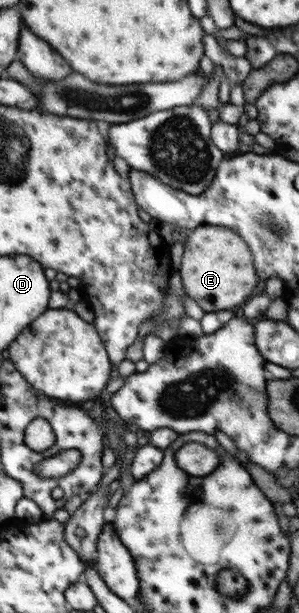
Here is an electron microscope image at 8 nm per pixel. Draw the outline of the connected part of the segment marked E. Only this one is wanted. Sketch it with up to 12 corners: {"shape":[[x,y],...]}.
{"shape":[[221,226],[193,229],[178,270],[205,313],[258,284],[252,253]]}

